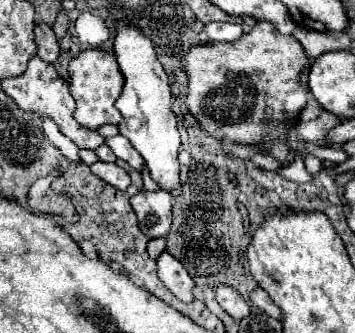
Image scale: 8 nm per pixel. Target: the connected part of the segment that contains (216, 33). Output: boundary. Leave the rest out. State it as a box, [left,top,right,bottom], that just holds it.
[204,23,244,41]

